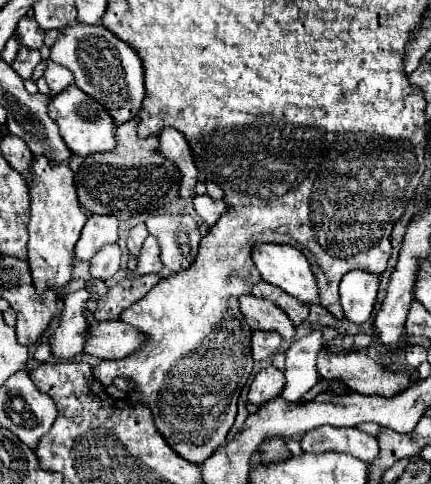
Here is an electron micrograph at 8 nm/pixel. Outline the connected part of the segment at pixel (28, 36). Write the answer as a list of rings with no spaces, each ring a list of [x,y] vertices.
[[[22,17],[18,27],[16,27],[16,35],[20,45],[28,47],[28,49],[40,49],[44,45],[44,31],[38,27],[38,23],[32,17]]]

